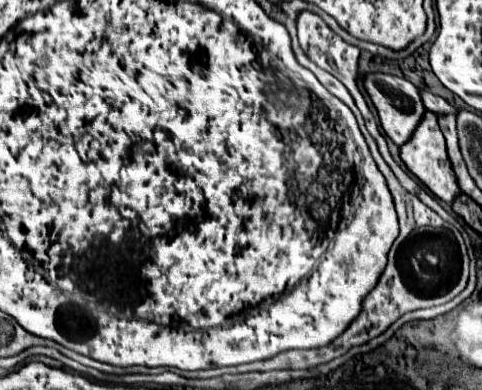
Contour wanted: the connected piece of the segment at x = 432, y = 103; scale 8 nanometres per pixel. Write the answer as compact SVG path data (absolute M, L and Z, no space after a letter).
M420 90L420 96L422 96L422 102L424 102L426 110L432 110L434 114L456 114L456 108L450 106L444 98L440 98L436 94L430 94L426 90Z

